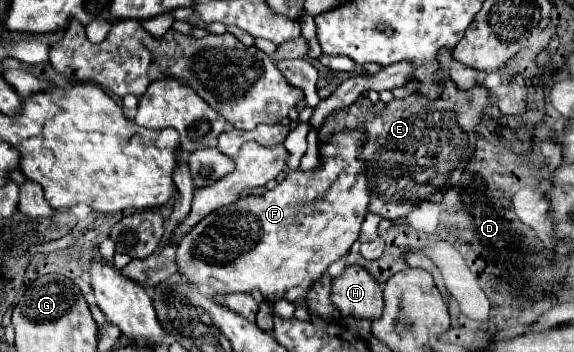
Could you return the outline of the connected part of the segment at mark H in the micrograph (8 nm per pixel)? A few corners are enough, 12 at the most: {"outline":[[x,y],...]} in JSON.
{"outline":[[360,266],[332,280],[342,316],[378,320],[382,290]]}

